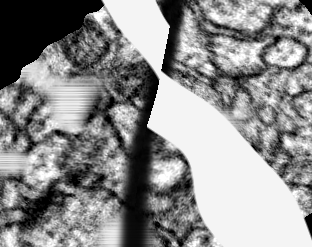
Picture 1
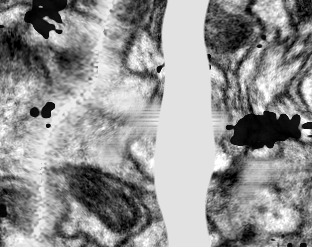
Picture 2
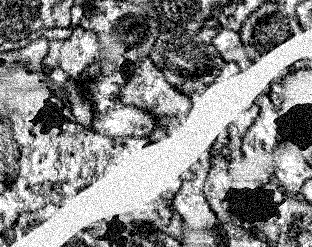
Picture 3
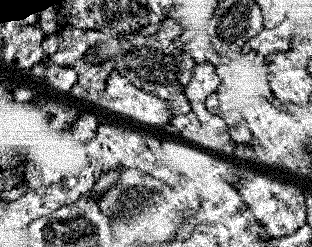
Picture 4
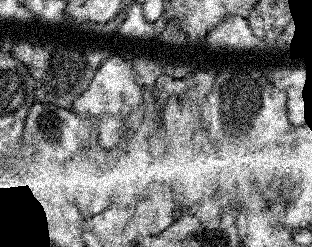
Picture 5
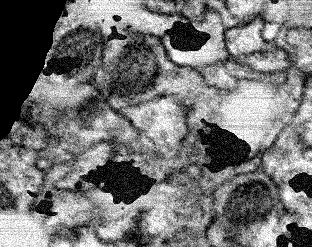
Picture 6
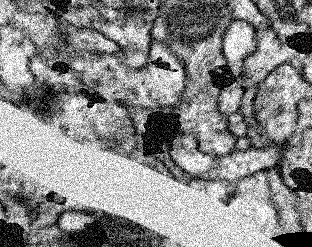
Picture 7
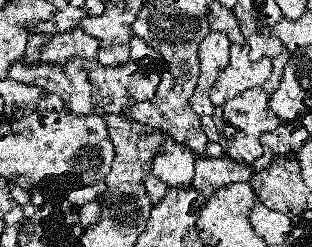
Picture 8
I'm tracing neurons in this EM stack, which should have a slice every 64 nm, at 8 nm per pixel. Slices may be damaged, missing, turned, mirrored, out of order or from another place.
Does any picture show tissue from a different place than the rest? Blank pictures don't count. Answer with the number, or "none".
none

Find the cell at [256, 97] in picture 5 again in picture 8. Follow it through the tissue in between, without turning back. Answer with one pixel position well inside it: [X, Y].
[125, 214]

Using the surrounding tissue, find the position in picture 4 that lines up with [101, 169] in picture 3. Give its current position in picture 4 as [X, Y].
[120, 152]

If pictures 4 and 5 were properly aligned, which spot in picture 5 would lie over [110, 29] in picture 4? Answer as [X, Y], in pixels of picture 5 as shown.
[21, 108]

